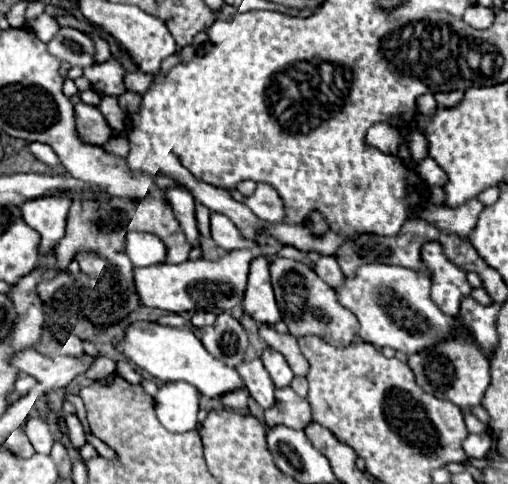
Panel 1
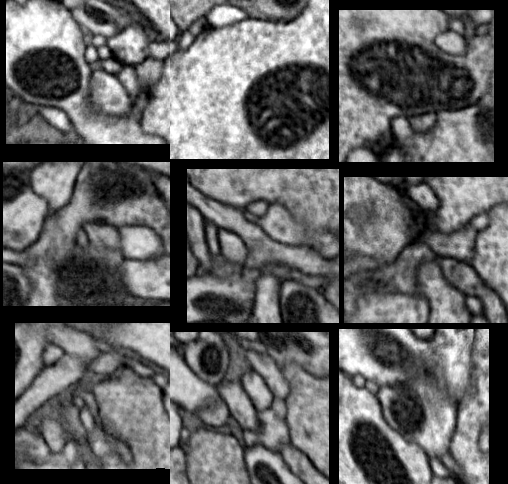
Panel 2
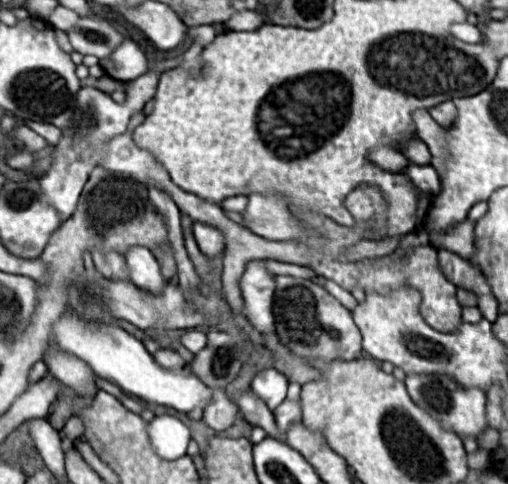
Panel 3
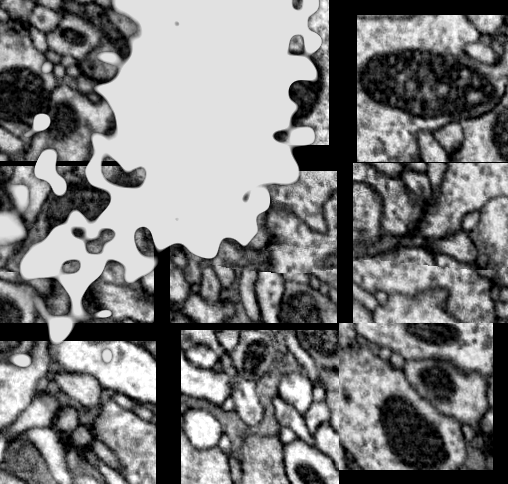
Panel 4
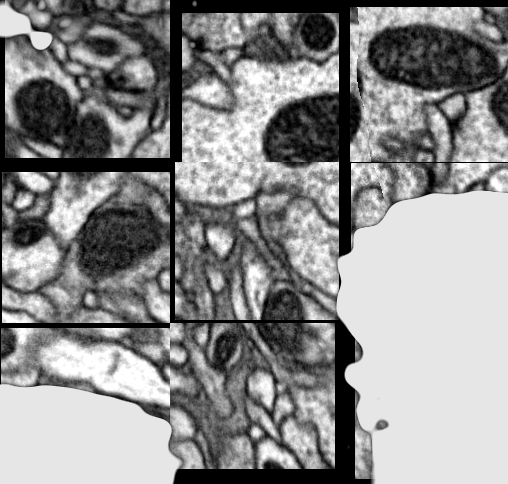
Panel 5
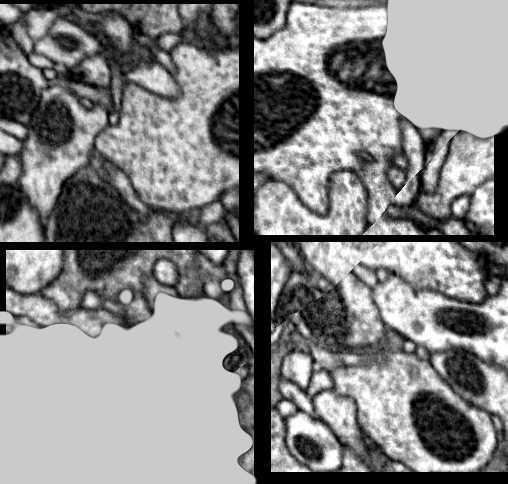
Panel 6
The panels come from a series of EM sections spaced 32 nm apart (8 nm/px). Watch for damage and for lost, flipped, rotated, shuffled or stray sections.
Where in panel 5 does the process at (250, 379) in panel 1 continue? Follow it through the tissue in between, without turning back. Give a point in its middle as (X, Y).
(256, 413)

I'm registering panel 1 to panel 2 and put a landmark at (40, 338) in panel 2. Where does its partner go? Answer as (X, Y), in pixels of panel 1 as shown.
(15, 368)

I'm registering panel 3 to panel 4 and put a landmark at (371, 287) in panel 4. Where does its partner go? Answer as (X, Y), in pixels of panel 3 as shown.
(352, 288)

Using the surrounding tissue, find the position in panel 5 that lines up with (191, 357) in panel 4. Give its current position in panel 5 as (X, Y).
(169, 373)

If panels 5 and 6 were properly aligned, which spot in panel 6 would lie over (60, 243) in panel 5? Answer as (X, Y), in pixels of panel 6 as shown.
(38, 221)

